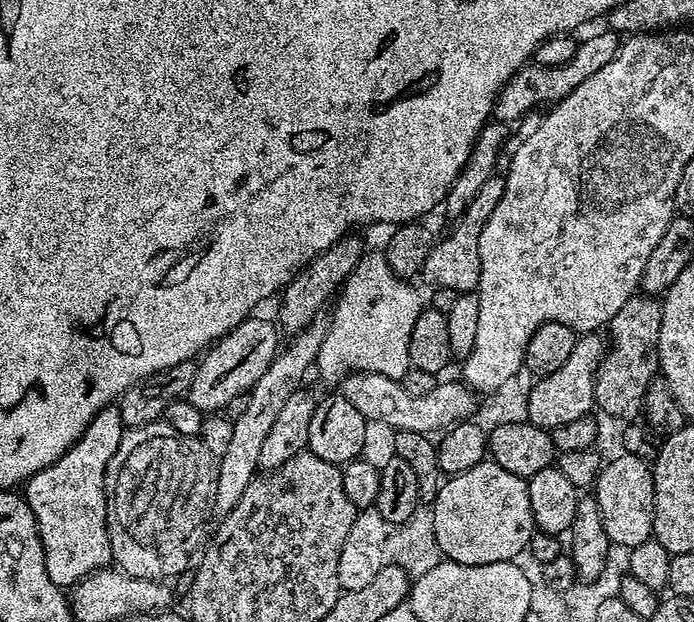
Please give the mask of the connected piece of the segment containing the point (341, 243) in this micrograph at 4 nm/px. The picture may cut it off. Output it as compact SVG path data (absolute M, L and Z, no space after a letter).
M359 235L343 236L338 242L334 242L334 246L322 250L322 254L315 256L305 268L300 269L295 278L282 289L280 309L277 310L275 319L285 333L288 331L289 334L297 334L303 331L317 319L316 315L323 310L324 303L328 299L331 301L340 292L341 284L358 266L366 251L366 245L356 236Z

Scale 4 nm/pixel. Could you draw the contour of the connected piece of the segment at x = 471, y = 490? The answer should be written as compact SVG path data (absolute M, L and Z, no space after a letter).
M490 458L478 466L470 466L470 470L462 474L448 476L430 507L434 516L434 537L443 555L449 561L466 566L515 561L537 531L530 510L527 479L502 470L502 466Z

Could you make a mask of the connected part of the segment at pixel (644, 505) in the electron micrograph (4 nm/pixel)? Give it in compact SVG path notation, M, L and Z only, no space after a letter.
M629 454L619 455L601 467L600 477L594 485L594 495L598 502L598 510L602 514L602 526L609 541L631 549L653 539L654 478L650 464L642 458Z

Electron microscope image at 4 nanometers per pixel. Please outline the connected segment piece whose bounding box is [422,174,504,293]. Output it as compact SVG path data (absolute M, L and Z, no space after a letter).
M494 174L474 194L470 206L460 215L459 220L451 225L448 236L444 236L435 241L430 250L430 254L424 263L422 273L423 279L433 280L431 283L437 288L449 288L455 292L476 292L480 286L480 259L478 258L478 238L482 234L482 226L494 214L494 206L502 198L504 189L504 176Z

